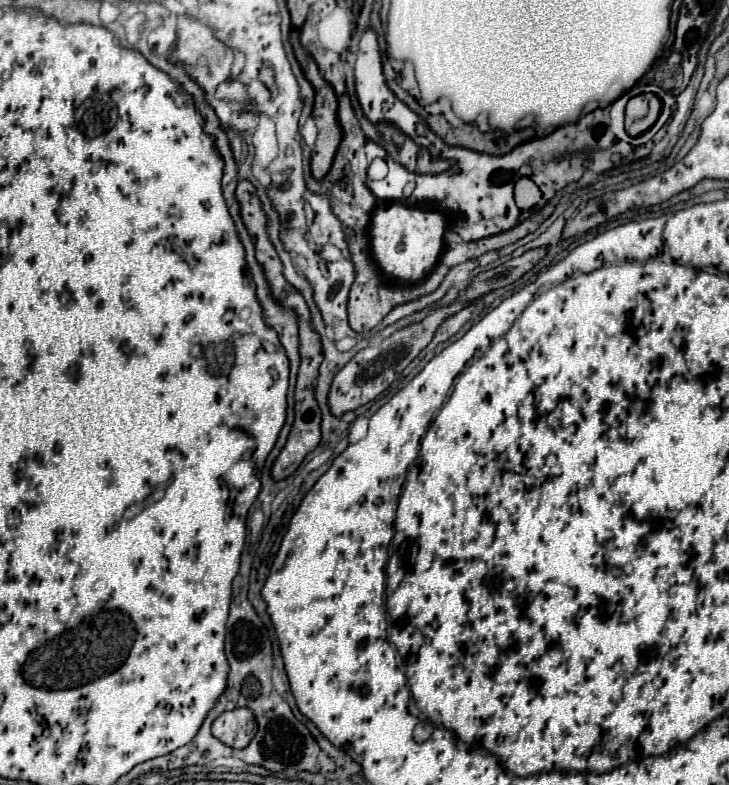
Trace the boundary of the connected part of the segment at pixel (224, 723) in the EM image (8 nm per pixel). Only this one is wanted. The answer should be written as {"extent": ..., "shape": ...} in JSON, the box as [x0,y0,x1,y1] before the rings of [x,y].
{"extent":[212,709,258,749],"shape":[[[234,709],[214,721],[212,735],[232,749],[244,749],[256,735],[256,729],[258,725],[250,709]]]}

